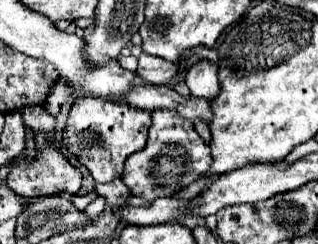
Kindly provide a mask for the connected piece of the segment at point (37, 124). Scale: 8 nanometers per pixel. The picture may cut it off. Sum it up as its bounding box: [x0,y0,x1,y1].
[21,106,55,138]

